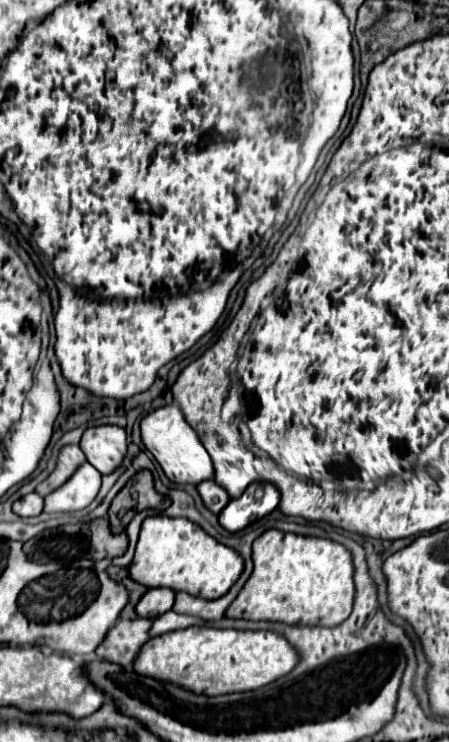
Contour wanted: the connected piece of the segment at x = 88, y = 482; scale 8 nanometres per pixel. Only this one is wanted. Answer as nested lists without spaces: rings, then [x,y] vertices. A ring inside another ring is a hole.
[[[83,463],[71,479],[67,479],[57,491],[45,497],[45,513],[71,513],[85,509],[99,493],[101,473],[89,463]]]

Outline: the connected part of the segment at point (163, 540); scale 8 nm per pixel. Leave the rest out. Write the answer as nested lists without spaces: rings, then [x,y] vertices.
[[[155,515],[141,523],[135,557],[127,571],[135,583],[145,585],[147,589],[167,587],[201,599],[219,599],[239,579],[243,571],[243,559],[237,551],[217,543],[195,523],[187,519]]]

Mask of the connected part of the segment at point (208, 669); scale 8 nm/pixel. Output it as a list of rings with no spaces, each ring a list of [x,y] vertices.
[[[189,627],[183,631],[173,631],[173,633],[165,633],[165,635],[149,639],[149,643],[145,643],[145,647],[141,647],[141,651],[137,653],[137,659],[133,661],[133,671],[137,671],[137,675],[153,677],[161,683],[173,683],[197,695],[201,693],[203,695],[229,695],[229,693],[253,691],[263,685],[269,685],[281,675],[287,675],[297,663],[299,663],[299,653],[293,647],[289,647],[285,637],[275,635],[271,631]]]

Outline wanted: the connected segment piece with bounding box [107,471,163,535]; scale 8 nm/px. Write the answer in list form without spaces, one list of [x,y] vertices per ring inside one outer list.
[[[149,471],[135,473],[127,485],[113,499],[107,515],[111,523],[111,533],[123,533],[127,523],[137,511],[157,509],[163,497],[153,489],[153,475]]]

